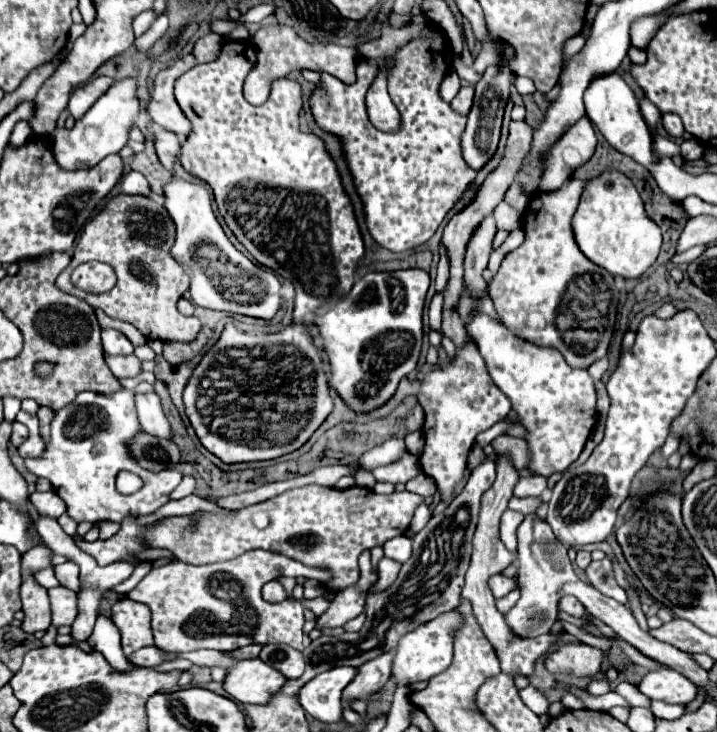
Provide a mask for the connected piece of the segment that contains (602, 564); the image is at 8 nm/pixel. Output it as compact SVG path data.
M604 558L600 562L590 562L590 566L586 568L586 576L588 576L590 584L596 590L600 590L602 594L614 598L620 604L626 604L626 592L614 580L610 558Z

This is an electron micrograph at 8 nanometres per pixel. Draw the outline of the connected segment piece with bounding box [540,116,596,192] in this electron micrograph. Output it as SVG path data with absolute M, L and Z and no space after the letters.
M584 116L574 126L564 132L560 142L556 142L546 160L546 174L542 176L540 192L558 190L574 170L588 162L596 150L596 134L590 120Z

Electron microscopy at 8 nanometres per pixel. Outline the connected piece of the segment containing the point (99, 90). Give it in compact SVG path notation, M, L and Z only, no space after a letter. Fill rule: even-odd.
M98 76L98 78L92 78L90 82L78 86L74 90L74 94L70 96L70 104L68 104L68 110L70 114L78 120L82 118L90 108L92 104L114 84L114 78L108 78L108 76Z

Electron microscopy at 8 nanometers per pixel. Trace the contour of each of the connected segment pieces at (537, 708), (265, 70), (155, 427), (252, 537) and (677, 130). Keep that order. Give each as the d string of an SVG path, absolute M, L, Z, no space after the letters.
M528 684L526 688L520 690L520 698L522 698L522 702L536 715L549 714L548 708L550 708L550 702L548 702L546 696L544 696L540 690L536 690L532 684Z
M268 24L262 26L252 36L256 48L258 48L258 66L247 75L243 85L243 94L250 104L262 104L268 98L270 82L276 78L288 76L292 70L314 70L314 72L328 72L342 80L344 84L352 84L356 80L356 58L358 52L354 48L344 48L338 44L310 44L304 38L300 38L290 26L280 24Z
M154 392L134 394L134 402L136 402L136 412L138 412L142 432L148 432L156 438L170 438L172 436L170 424L166 420L166 414L160 404L160 398Z
M310 484L236 512L202 512L164 518L158 526L142 534L142 542L146 542L148 548L168 548L178 560L188 564L230 560L254 548L280 552L308 566L326 566L334 574L326 588L340 592L352 586L352 582L358 582L358 556L362 550L382 546L386 540L404 534L422 500L422 496L406 490L376 494L360 486L334 490Z
M662 114L662 124L664 124L664 130L666 130L672 138L680 138L680 136L684 134L682 120L680 120L676 114Z

